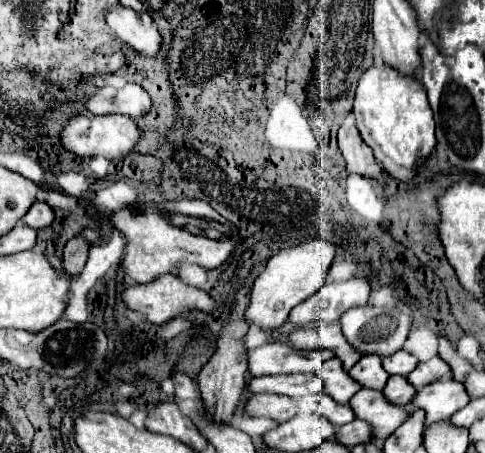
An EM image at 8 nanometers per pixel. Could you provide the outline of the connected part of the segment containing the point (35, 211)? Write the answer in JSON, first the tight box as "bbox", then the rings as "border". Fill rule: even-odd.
{"bbox":[25,202,55,228],"border":[[[37,202],[29,208],[29,214],[25,216],[25,224],[31,228],[45,228],[51,226],[55,220],[55,212],[51,210],[51,206],[47,202]]]}

